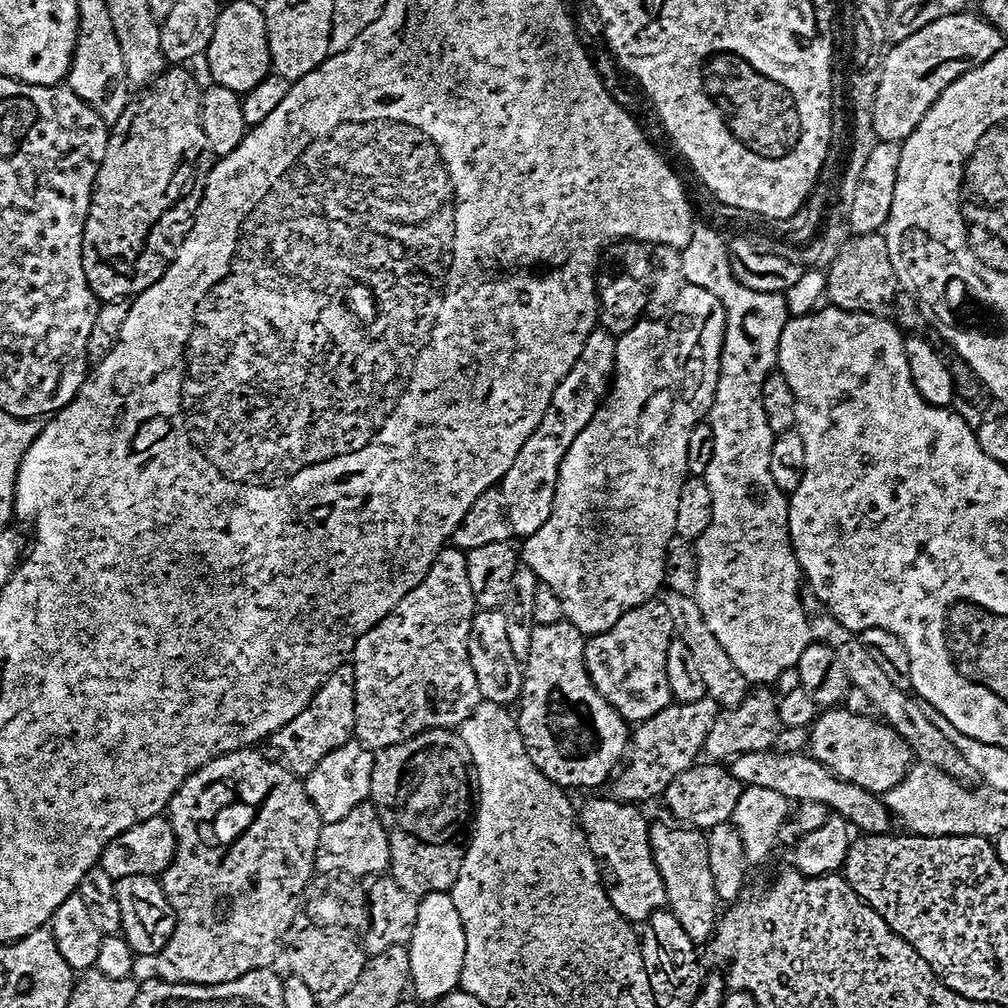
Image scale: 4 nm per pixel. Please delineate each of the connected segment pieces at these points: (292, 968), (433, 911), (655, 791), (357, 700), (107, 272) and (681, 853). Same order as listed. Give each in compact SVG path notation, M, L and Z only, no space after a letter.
M297 914L290 930L282 941L282 956L288 959L287 971L291 975L302 978L303 984L314 994L317 1005L335 1006L338 998L354 986L358 974L362 974L366 952L356 952L348 940L336 940L336 936L324 936L324 932L316 932L312 924L302 914Z
M435 892L418 901L418 915L415 919L411 942L406 946L410 954L409 980L413 997L421 1003L435 1003L446 993L455 991L459 985L462 965L465 961L466 940L461 918L454 906L451 893Z
M706 694L698 698L698 702L668 704L658 710L658 714L639 721L631 729L626 759L618 775L611 781L611 799L623 800L625 804L636 804L640 800L652 800L655 796L656 799L663 797L666 786L670 786L670 782L674 782L674 778L678 778L682 770L697 763L698 757L704 751L706 734L721 711L720 705L715 704Z
M445 546L440 549L436 561L426 570L426 578L407 592L366 634L356 639L350 653L354 670L354 736L367 748L379 750L394 746L431 728L455 729L472 716L482 697L474 678L474 666L470 666L468 635L472 629L472 617L478 609L474 594L470 594L470 582L466 578L466 558L461 549Z
M172 66L160 73L151 84L141 87L140 92L129 99L126 110L122 110L122 118L110 125L108 141L106 142L106 154L102 154L100 169L96 175L96 185L92 187L92 201L88 207L88 217L84 223L82 234L82 270L86 270L86 282L90 290L96 295L97 301L123 300L135 298L147 290L154 282L162 278L162 274L168 269L168 265L176 259L178 242L184 239L186 229L190 221L196 215L200 200L204 196L204 187L208 181L208 172L214 163L212 151L208 149L206 134L202 130L200 121L200 97L201 85L196 85L196 80L187 72L187 67Z
M653 823L648 830L648 841L652 847L652 857L662 874L666 886L666 908L678 918L682 930L690 934L697 946L711 941L718 919L718 901L714 894L714 877L710 874L710 857L706 850L706 835L701 829L677 826L675 823Z

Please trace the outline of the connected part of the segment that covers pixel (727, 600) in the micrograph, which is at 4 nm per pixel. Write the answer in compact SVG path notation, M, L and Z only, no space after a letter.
M697 223L693 227L690 242L682 249L682 270L687 283L702 286L702 290L710 290L718 297L724 307L722 313L724 344L720 348L720 377L718 378L718 386L710 409L710 423L714 430L714 454L710 458L710 466L703 474L704 481L710 486L710 494L712 495L712 517L710 518L710 526L706 526L706 530L694 544L696 561L698 562L698 582L696 583L695 599L701 608L706 626L710 628L714 638L718 638L718 642L722 644L722 650L726 650L726 654L730 654L730 662L734 662L734 666L738 666L738 670L742 670L742 674L753 685L768 686L776 681L778 674L782 674L782 670L795 668L798 658L802 658L802 650L806 650L806 646L813 643L814 640L809 615L804 614L804 608L800 605L802 573L800 564L797 562L792 549L792 540L788 537L788 496L781 492L778 486L774 486L774 478L770 478L770 446L774 434L766 422L766 410L762 410L762 398L760 397L762 382L766 379L768 373L777 367L776 351L778 350L778 342L785 322L790 319L790 311L788 312L788 304L784 301L785 297L781 293L755 292L736 280L728 261L728 246L725 237L720 237L714 229L707 228L704 224Z

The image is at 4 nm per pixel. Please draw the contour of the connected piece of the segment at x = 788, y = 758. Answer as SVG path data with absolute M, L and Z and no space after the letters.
M750 750L746 754L732 757L730 770L740 784L774 790L785 796L789 802L822 802L835 815L847 820L853 829L861 833L884 834L889 831L890 813L877 793L838 778L807 751L778 754L771 750Z

